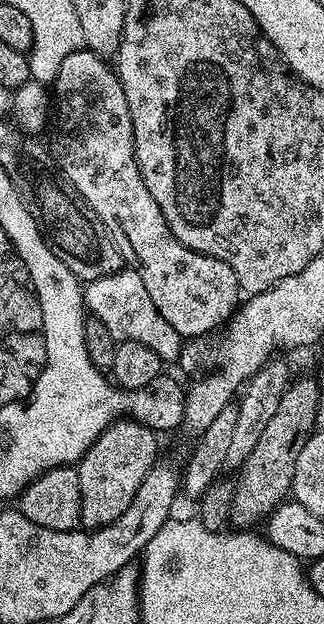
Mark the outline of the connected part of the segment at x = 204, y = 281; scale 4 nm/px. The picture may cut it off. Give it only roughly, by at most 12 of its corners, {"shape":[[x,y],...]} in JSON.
{"shape":[[115,67],[52,83],[52,157],[183,339],[229,322],[236,272],[180,244],[134,155]]}

